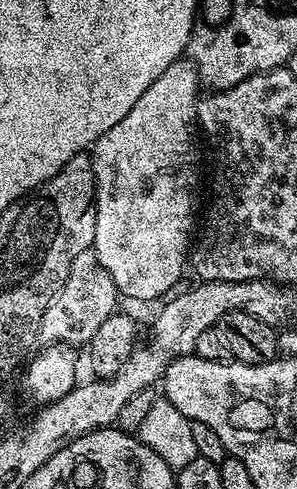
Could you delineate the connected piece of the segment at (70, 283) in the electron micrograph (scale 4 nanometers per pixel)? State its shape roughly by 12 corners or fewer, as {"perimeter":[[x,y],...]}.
{"perimeter":[[95,252],[70,262],[38,337],[86,346],[117,311]]}

